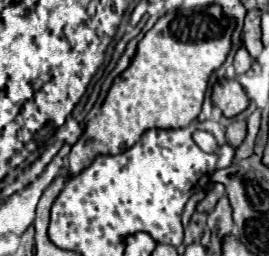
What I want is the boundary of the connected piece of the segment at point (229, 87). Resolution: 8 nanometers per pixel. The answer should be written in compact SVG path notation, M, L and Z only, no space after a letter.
M224 79L218 85L214 85L212 103L224 113L224 117L236 117L248 107L250 99L238 81Z

